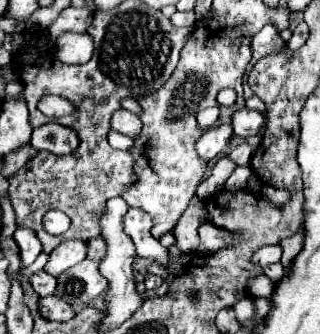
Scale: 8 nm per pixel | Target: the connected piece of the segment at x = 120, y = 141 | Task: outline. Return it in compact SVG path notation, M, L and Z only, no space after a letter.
M111 130L111 132L107 134L107 138L109 138L109 144L111 144L113 148L117 148L117 150L129 150L129 148L133 146L133 138L123 136L123 134L115 132L115 130Z

